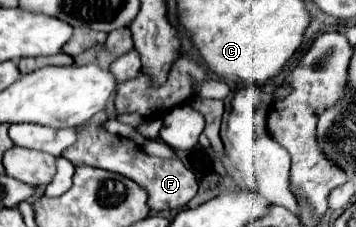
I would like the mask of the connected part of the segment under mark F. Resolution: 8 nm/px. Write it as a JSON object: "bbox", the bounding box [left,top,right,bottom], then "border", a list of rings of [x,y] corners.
{"bbox":[62,113,198,211],"border":[[[98,113],[78,135],[78,141],[70,145],[62,155],[72,161],[74,167],[90,165],[100,167],[106,171],[122,173],[124,177],[130,177],[136,181],[142,189],[150,193],[150,211],[164,211],[164,209],[178,209],[184,207],[198,191],[196,175],[180,161],[180,159],[160,159],[154,155],[148,155],[144,149],[140,149],[134,141],[118,137],[108,133],[102,123],[106,121],[106,113]]]}

